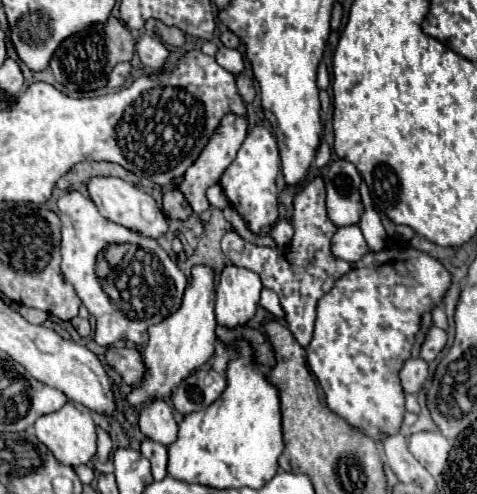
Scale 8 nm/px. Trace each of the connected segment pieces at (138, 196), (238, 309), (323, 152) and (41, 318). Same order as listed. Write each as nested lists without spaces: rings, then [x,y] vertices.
[[[94,176],[86,182],[88,196],[92,202],[98,206],[100,214],[116,224],[122,224],[130,230],[140,232],[142,236],[148,238],[160,238],[166,232],[166,218],[162,210],[156,206],[154,198],[142,190],[138,190],[134,184],[122,180],[122,178],[112,178],[112,176]]]
[[[234,264],[224,266],[216,284],[216,320],[222,326],[234,328],[246,324],[260,300],[262,282],[260,276],[248,268]]]
[[[320,144],[318,156],[314,158],[314,170],[316,170],[316,172],[322,170],[328,162],[330,162],[330,148],[328,148],[328,144]]]
[[[20,306],[18,310],[30,324],[42,324],[48,320],[48,314],[42,312],[42,310],[36,310],[36,308],[28,308],[28,306]]]

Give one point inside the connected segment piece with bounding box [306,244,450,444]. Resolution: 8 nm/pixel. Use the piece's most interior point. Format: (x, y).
(365, 327)

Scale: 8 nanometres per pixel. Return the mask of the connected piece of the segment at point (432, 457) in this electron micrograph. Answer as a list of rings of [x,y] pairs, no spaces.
[[[436,430],[416,432],[408,440],[408,450],[436,478],[442,474],[444,464],[448,460],[450,442]]]

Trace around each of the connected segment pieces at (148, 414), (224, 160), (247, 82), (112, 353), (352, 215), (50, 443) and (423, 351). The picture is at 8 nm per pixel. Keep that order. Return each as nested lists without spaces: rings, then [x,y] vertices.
[[[154,400],[152,404],[142,406],[138,426],[146,438],[164,446],[170,446],[178,436],[178,424],[170,406],[164,400]]]
[[[224,114],[224,118],[220,120],[218,128],[216,128],[214,134],[210,136],[208,144],[204,146],[204,150],[202,150],[200,156],[196,158],[196,162],[186,170],[184,182],[182,182],[178,188],[184,192],[184,196],[188,198],[190,206],[194,208],[196,214],[202,214],[202,212],[206,212],[206,210],[210,208],[210,202],[206,200],[206,190],[208,190],[210,186],[214,186],[214,184],[220,180],[224,168],[228,168],[228,164],[236,158],[236,152],[238,152],[240,144],[244,142],[246,132],[248,132],[248,118],[246,118],[246,116]]]
[[[238,74],[236,76],[236,86],[238,86],[238,92],[240,96],[246,100],[246,102],[252,102],[254,100],[254,80],[248,76],[248,74]]]
[[[108,348],[106,362],[122,376],[122,380],[130,386],[138,384],[144,376],[144,364],[140,360],[140,352],[134,348]]]
[[[334,160],[324,172],[326,210],[336,226],[358,224],[362,216],[360,174],[348,160]]]
[[[68,402],[60,412],[52,412],[48,416],[40,416],[34,424],[36,428],[36,438],[56,456],[56,460],[64,466],[80,466],[80,464],[90,464],[96,456],[96,428],[90,416],[90,410],[84,408],[82,404]]]
[[[430,326],[424,338],[424,344],[420,348],[420,358],[424,358],[426,362],[432,362],[444,346],[446,346],[446,332],[438,326]]]

